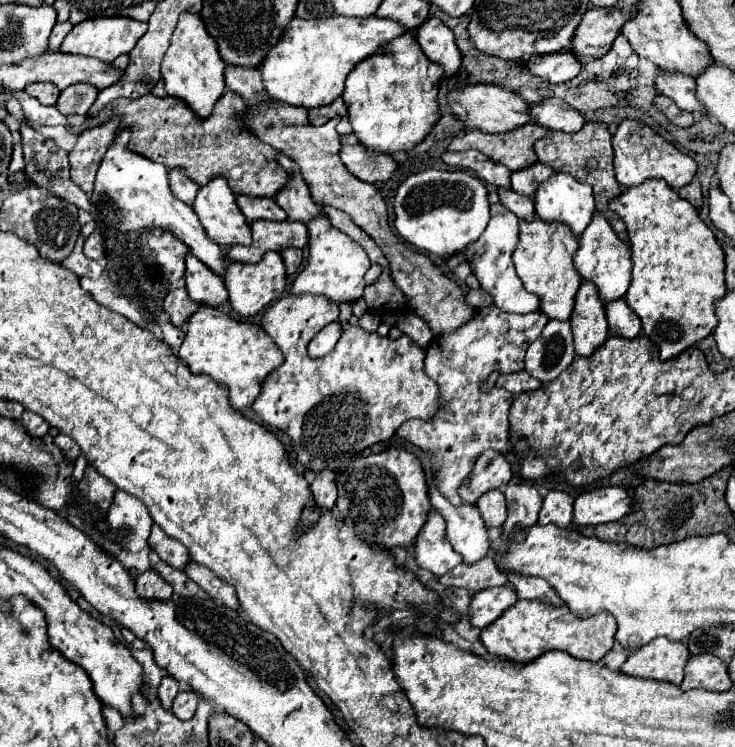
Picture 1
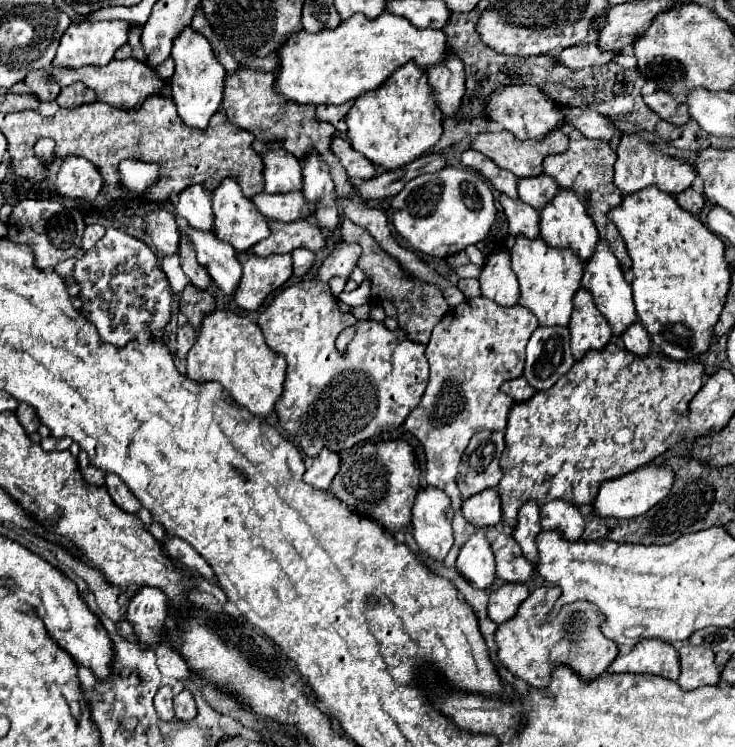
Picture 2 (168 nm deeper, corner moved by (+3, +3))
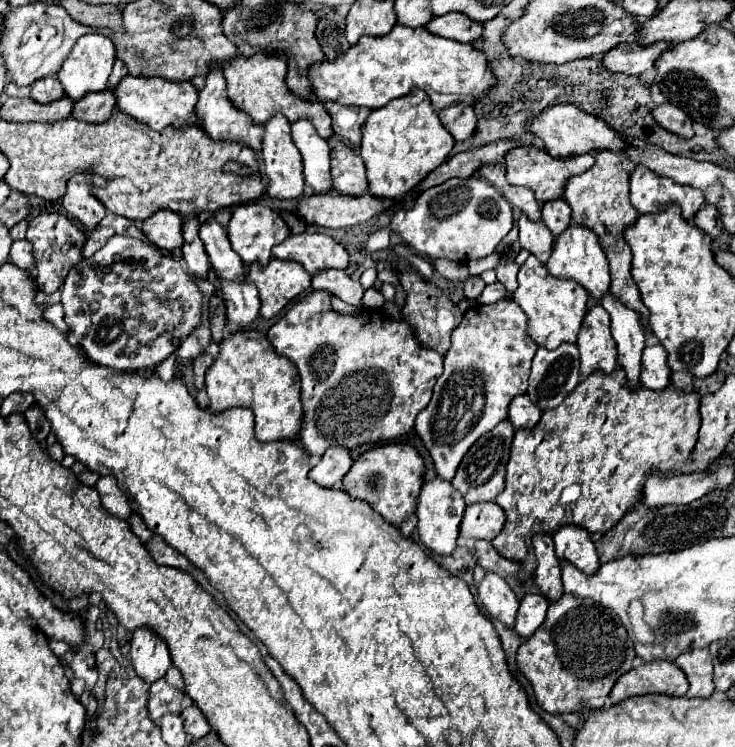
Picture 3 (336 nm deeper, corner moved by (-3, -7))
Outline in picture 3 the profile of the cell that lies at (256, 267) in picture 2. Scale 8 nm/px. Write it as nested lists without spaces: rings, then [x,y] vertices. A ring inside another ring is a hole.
[[[276,258],[260,270],[250,266],[248,278],[260,290],[260,316],[266,320],[274,318],[290,300],[310,288],[310,274],[300,264]]]

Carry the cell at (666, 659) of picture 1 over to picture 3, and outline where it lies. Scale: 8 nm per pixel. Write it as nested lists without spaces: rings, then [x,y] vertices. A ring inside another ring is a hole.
[[[644,662],[628,674],[622,674],[608,696],[608,704],[622,702],[636,694],[684,696],[688,680],[674,662]]]

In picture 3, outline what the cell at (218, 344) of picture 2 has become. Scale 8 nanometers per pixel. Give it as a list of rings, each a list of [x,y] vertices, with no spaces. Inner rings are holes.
[[[238,330],[220,342],[218,358],[206,374],[206,392],[212,412],[222,412],[230,406],[250,408],[260,442],[292,438],[300,430],[302,404],[298,370],[288,358],[278,356],[268,338],[258,330]]]

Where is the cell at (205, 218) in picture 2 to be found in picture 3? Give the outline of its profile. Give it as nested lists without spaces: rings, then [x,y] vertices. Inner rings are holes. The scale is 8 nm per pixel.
[[[212,216],[200,224],[200,238],[204,242],[206,254],[210,258],[210,264],[216,276],[222,276],[228,280],[244,278],[244,262],[232,250],[226,236],[226,228],[222,228]]]

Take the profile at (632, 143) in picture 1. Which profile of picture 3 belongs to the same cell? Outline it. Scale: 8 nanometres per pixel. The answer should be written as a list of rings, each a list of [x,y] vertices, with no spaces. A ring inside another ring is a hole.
[[[636,166],[630,174],[630,202],[640,214],[654,214],[674,202],[680,206],[682,216],[690,220],[704,204],[704,194],[698,188],[674,184],[670,178],[656,176],[646,166]]]

